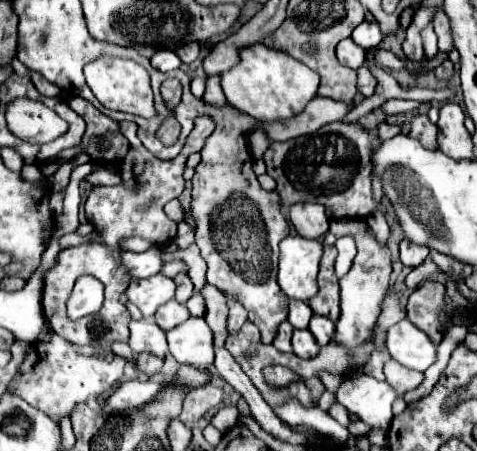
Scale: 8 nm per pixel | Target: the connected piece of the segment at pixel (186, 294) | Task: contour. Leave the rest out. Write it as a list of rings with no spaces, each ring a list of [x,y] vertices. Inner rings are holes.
[[[180,273],[180,275],[174,277],[174,281],[178,285],[178,289],[176,289],[176,301],[178,303],[186,303],[194,295],[194,285],[192,285],[190,277],[186,273]]]

